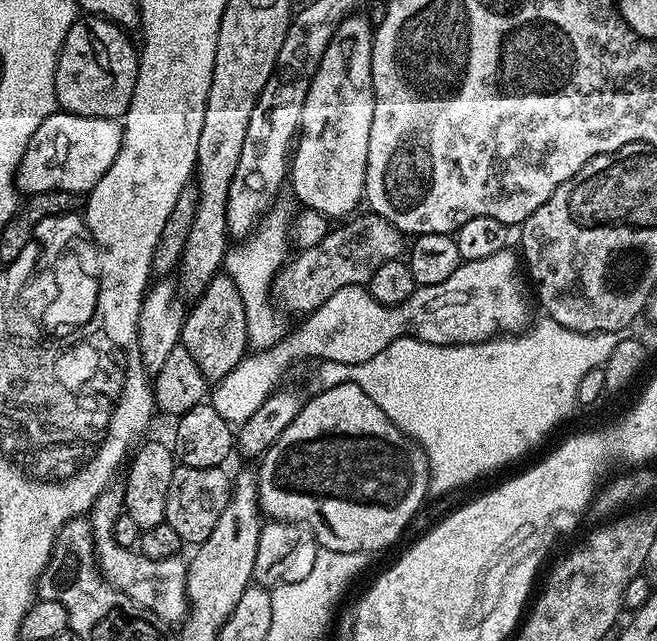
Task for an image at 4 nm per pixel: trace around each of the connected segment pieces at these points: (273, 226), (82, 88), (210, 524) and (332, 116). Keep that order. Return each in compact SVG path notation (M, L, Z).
M276 206L247 236L233 243L224 253L222 268L238 290L246 316L248 342L256 350L274 346L286 333L283 322L276 320L277 309L270 303L270 289L276 273L281 271L286 263L288 248L290 249L290 216Z
M81 15L73 22L56 59L56 103L75 116L120 118L128 111L128 100L136 85L138 52L128 41L129 33L103 16Z
M181 463L172 472L170 490L166 490L164 523L178 533L178 538L185 545L200 545L210 536L210 530L214 530L222 510L226 510L228 498L232 495L233 481L224 471L223 467L203 468Z
M349 14L332 32L316 73L307 81L308 93L303 93L298 108L298 139L290 156L290 186L303 207L318 210L329 218L348 218L357 211L356 203L364 200L366 178L366 146L369 145L370 122L374 112L372 89L372 34L374 25L367 15Z

